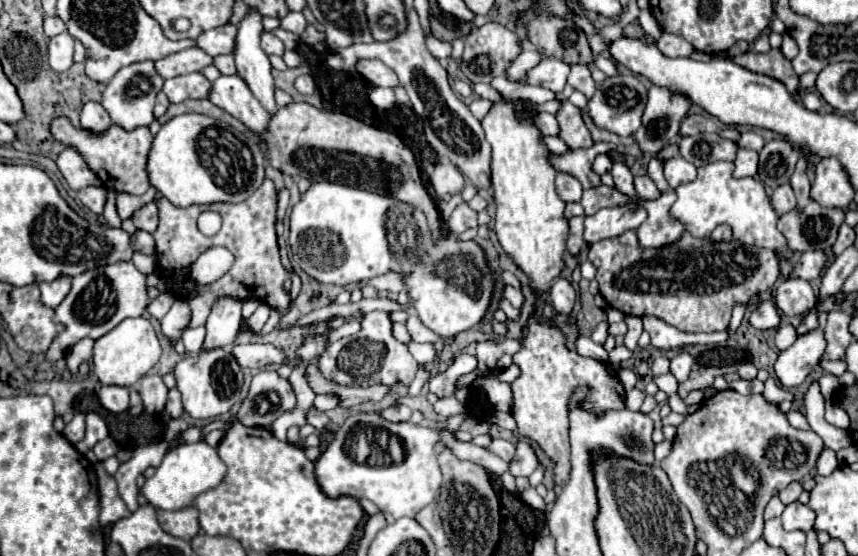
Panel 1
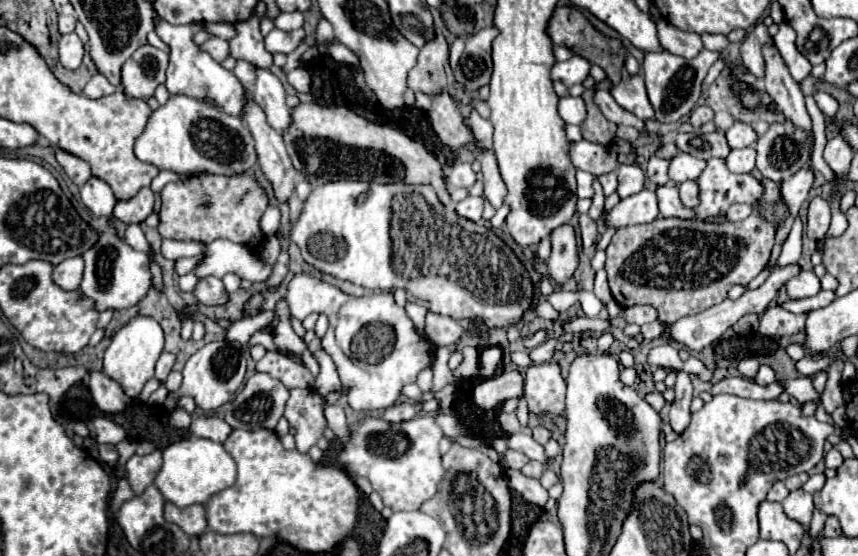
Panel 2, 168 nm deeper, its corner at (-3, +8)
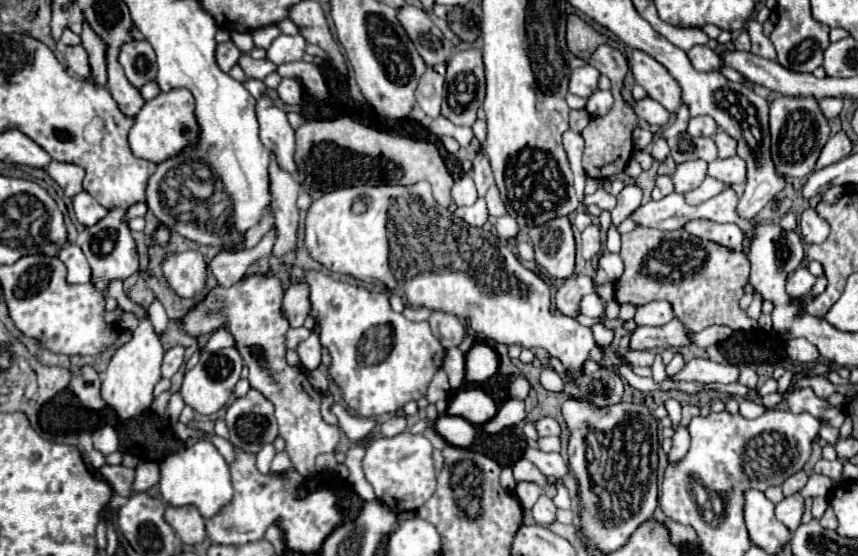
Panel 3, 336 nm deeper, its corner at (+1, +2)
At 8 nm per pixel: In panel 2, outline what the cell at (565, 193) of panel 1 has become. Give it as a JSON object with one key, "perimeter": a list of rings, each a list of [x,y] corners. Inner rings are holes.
{"perimeter":[[[577,170],[577,194],[579,198],[591,198],[593,196],[593,188],[591,188],[591,182],[593,182],[593,174],[585,172],[585,170]]]}

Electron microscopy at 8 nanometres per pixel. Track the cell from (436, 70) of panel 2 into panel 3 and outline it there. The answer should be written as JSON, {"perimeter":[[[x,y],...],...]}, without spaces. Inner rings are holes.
{"perimeter":[[[431,66],[427,68],[427,72],[423,74],[423,78],[419,82],[419,88],[415,94],[417,104],[431,118],[439,116],[439,108],[441,108],[441,100],[443,100],[443,84],[445,84],[445,80]]]}

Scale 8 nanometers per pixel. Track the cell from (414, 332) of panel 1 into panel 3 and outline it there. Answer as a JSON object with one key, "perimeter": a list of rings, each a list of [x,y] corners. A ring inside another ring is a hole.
{"perimeter":[[[435,310],[435,312],[431,312],[429,324],[431,324],[433,334],[441,340],[441,344],[445,348],[459,346],[461,340],[465,338],[465,326],[463,326],[463,322],[455,314]]]}

